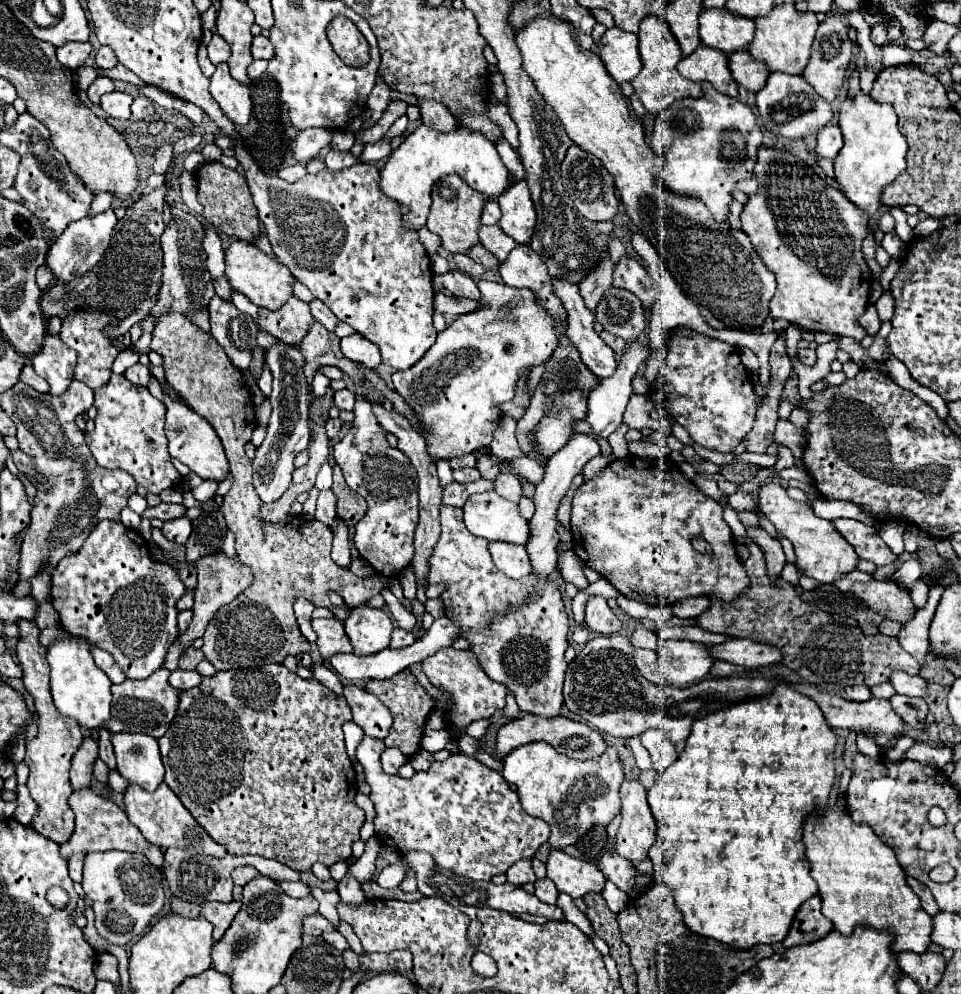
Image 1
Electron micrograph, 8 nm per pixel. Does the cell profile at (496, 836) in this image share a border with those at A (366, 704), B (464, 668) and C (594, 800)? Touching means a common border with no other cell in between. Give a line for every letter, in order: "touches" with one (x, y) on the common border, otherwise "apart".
A: touches (373, 736)
B: touches (465, 754)
C: touches (533, 815)

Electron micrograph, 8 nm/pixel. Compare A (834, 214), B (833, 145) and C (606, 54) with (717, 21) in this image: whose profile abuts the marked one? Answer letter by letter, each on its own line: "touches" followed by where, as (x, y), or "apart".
A: apart
B: apart
C: apart

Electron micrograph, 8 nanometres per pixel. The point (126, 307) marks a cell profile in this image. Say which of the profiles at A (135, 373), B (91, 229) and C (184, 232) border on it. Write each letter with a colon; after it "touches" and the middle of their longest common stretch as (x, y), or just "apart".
A: apart
B: touches (84, 271)
C: touches (162, 260)

